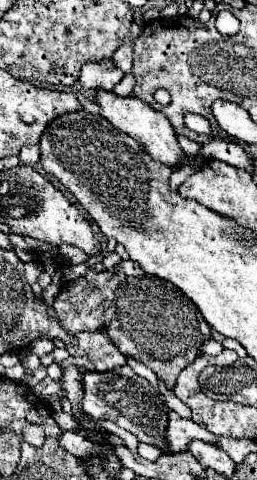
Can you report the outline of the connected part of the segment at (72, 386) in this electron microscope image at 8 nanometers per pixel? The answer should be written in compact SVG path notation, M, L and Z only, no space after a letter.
M70 367L68 371L64 371L62 377L62 387L68 393L68 399L72 403L72 411L74 415L82 415L82 407L80 407L80 399L82 399L82 383L80 383L80 371L76 367Z

